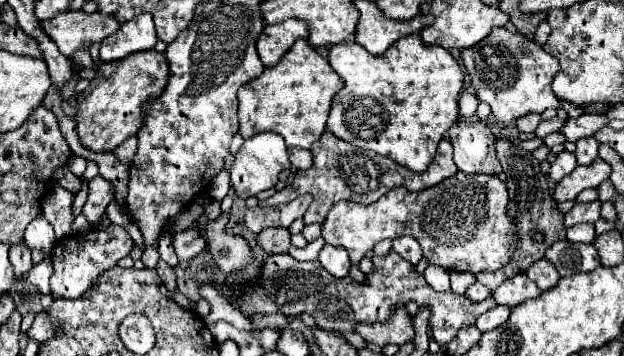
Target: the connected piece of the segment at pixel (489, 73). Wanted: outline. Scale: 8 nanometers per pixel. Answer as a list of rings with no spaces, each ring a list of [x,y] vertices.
[[[506,28],[492,30],[476,46],[462,50],[460,58],[470,76],[470,90],[478,96],[480,102],[490,104],[498,122],[510,124],[532,112],[544,114],[546,110],[562,108],[556,94],[552,94],[552,80],[560,70],[558,60],[544,52],[540,44],[518,32],[510,32]]]

